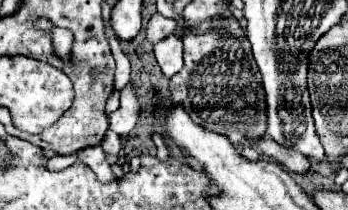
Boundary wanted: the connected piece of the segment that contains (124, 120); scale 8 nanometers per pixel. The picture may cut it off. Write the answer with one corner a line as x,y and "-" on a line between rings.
128,83
120,91
120,109
114,111
112,115
108,115
110,129
118,135
130,133
136,127
140,113
142,113
142,107
140,107
140,101
134,93
134,83

